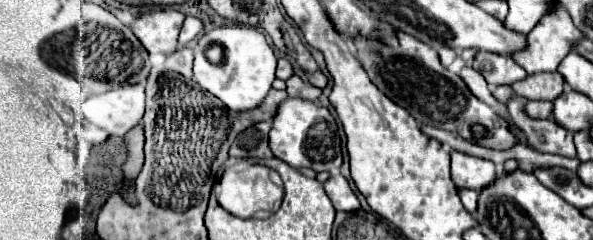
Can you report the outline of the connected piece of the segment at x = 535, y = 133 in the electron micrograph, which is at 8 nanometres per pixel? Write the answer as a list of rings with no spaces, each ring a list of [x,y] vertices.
[[[512,96],[512,102],[508,106],[512,124],[522,134],[524,142],[532,146],[538,152],[546,154],[558,154],[566,158],[576,158],[576,148],[572,142],[572,132],[564,130],[562,126],[556,126],[552,118],[548,120],[532,120],[522,112],[524,100],[518,96]]]

